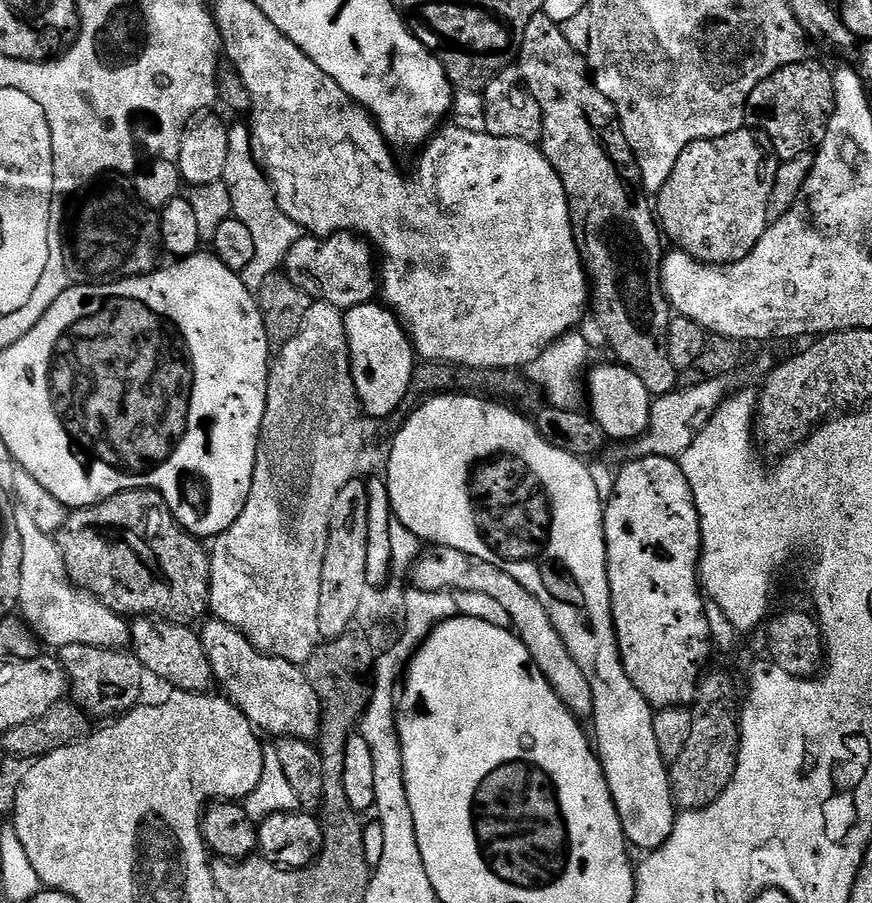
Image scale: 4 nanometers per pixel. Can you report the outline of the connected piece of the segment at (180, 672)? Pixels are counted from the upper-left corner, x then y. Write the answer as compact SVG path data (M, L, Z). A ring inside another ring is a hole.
M136 618L131 621L131 651L143 662L145 669L181 692L203 692L213 687L212 667L200 642L199 631L186 624L172 624L159 618Z

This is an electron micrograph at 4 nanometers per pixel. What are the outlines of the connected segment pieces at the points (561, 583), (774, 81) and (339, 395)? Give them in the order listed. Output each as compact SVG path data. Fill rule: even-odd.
M437 394L425 399L424 404L404 425L400 433L392 440L392 453L388 456L388 476L386 483L390 502L392 503L391 515L406 526L422 542L442 548L462 550L466 554L474 554L474 558L482 558L482 562L491 562L498 566L498 570L506 570L517 582L522 582L542 606L550 614L550 622L562 634L562 642L566 642L566 650L578 662L582 674L586 674L586 682L590 682L590 690L594 690L594 710L590 717L590 723L596 727L594 732L594 747L596 755L600 757L600 765L604 771L606 782L610 786L610 794L614 798L614 806L618 810L618 818L622 822L624 837L633 849L641 848L641 853L647 854L661 848L668 841L674 830L674 822L678 815L675 800L672 799L672 781L670 779L669 765L665 764L662 754L658 754L658 742L654 738L654 709L648 703L648 699L630 682L630 674L622 666L620 647L616 637L616 627L612 621L612 603L610 602L610 582L608 581L608 555L606 554L606 538L604 537L604 504L602 496L600 500L600 488L592 477L592 472L587 468L585 461L574 454L566 454L566 450L558 450L558 446L550 446L546 438L535 426L535 423L525 413L517 412L515 408L498 404L491 398L483 396L470 396L467 394Z
M791 64L766 78L754 94L750 94L746 109L747 123L757 124L772 139L771 151L781 161L815 153L826 138L828 123L836 108L832 77L833 73L827 72L820 64Z
M318 300L312 303L310 310L306 310L304 315L304 321L302 326L298 330L298 334L294 334L294 338L290 338L290 342L279 345L277 354L275 353L274 359L270 364L270 371L268 374L268 393L266 394L266 414L262 418L262 430L260 431L260 441L258 442L258 450L256 451L256 465L254 466L254 482L250 486L250 498L246 498L246 506L242 510L242 514L238 514L238 518L234 522L234 526L230 526L230 530L226 530L221 536L215 537L214 543L210 548L210 559L212 562L212 577L210 578L210 598L208 599L208 606L211 615L217 620L226 622L234 630L238 630L245 636L245 638L255 646L260 652L265 652L267 656L273 656L274 658L282 658L286 662L291 664L299 664L301 666L307 665L308 659L314 655L316 649L320 647L322 639L319 634L319 622L318 622L318 608L319 598L322 593L322 566L326 557L328 534L331 530L330 526L330 512L334 505L334 498L337 498L338 494L341 493L342 488L346 486L351 480L357 479L358 473L356 472L360 468L360 455L364 452L364 420L365 417L362 415L362 409L360 407L360 399L356 393L356 387L354 386L354 378L352 377L352 363L348 357L348 339L344 333L344 312L341 309L330 306L325 300Z

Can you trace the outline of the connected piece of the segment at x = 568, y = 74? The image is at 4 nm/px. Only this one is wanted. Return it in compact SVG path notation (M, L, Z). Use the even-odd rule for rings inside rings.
M541 14L530 18L530 22L526 22L526 30L519 33L518 36L518 60L519 56L520 64L518 63L518 71L520 78L524 81L524 86L528 89L528 93L536 99L538 106L542 110L542 138L538 147L550 162L550 166L554 166L558 178L562 178L562 186L566 190L574 238L576 239L576 245L580 251L584 268L588 272L590 308L594 313L594 319L602 322L602 330L606 330L608 348L610 352L616 355L613 357L619 363L623 364L625 368L628 368L634 374L638 374L638 378L642 381L642 386L646 386L649 396L655 398L675 392L678 388L678 383L676 384L678 373L676 367L670 362L670 358L668 357L667 334L670 319L670 305L664 297L663 290L660 288L660 265L662 263L662 255L666 250L666 248L660 245L660 240L662 241L662 229L657 221L653 205L650 203L649 197L640 184L638 162L626 142L626 134L622 130L620 119L616 117L614 106L608 101L606 94L602 94L602 90L596 88L596 81L590 75L587 59L582 55L581 49L570 46L570 42L566 42L566 34L564 33L563 27L553 22L548 16Z

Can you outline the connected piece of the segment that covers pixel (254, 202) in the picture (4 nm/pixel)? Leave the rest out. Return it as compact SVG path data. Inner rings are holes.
M247 123L229 125L223 176L224 185L230 192L233 217L249 228L249 233L253 235L254 257L241 276L243 285L258 294L266 278L281 269L286 254L301 239L304 231L293 219L282 214L272 184L253 158L251 127Z

